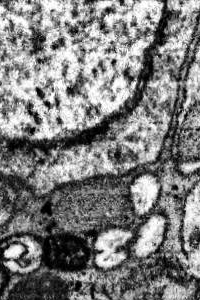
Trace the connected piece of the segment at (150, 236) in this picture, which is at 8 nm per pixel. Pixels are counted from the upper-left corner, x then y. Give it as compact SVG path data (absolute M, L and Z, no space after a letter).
M152 212L144 220L144 224L136 230L134 242L128 244L130 256L132 258L146 258L146 256L154 254L162 246L164 234L166 234L166 216L162 212Z

